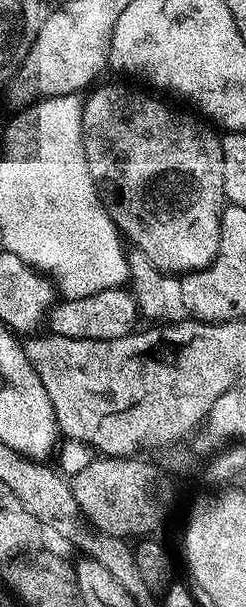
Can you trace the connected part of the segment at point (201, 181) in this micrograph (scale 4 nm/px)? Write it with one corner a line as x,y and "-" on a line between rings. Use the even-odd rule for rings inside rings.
100,83
90,93
90,95
92,94
91,97
86,97
83,100
83,145
85,146
85,158
89,162
91,177
100,185
108,184
111,188
119,188
120,200
116,202
115,208
113,207
113,219
116,228
126,239
128,236
135,243
134,247
138,252
145,254
145,258
149,258
149,262
159,272
166,272
168,274
202,272
204,268
208,268
217,258
219,235
221,234
221,214
225,207
225,197
223,194
225,162
221,154
219,136
216,133
211,133
210,130
212,131
212,129
202,119
196,118
194,115
191,115
192,117
186,116
185,113
178,112
175,108
170,108
165,101
158,100
158,98
163,99
158,95
155,95
156,97
146,96
145,93
138,92
135,88
126,88
123,84
102,84

